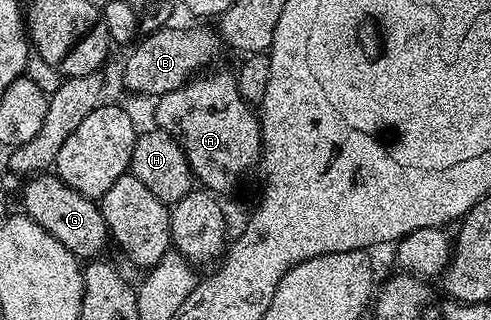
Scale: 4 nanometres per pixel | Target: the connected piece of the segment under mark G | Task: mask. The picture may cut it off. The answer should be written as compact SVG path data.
M44 173L28 178L23 187L22 210L41 229L53 233L65 249L69 249L80 261L91 261L109 247L109 232L105 225L105 217L101 213L96 200L77 193L72 187L67 187L59 176L54 173Z

